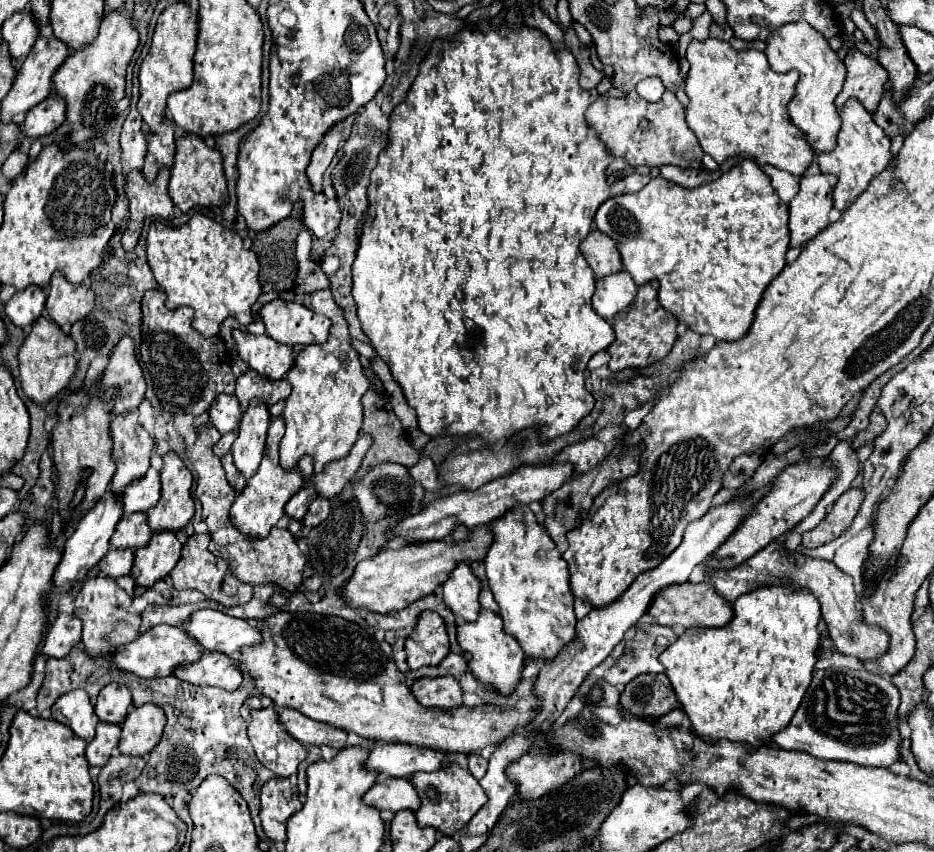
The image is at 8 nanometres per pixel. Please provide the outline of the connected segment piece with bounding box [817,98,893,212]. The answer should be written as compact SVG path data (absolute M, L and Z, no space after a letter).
M855 98L847 100L847 106L839 114L841 114L841 130L837 134L837 146L831 152L821 152L817 156L817 162L821 172L829 172L839 178L833 188L833 204L837 210L843 212L845 208L851 206L853 200L861 196L869 180L873 180L875 174L883 172L891 164L893 154L891 154L891 140L873 122L873 116L859 104L859 100Z

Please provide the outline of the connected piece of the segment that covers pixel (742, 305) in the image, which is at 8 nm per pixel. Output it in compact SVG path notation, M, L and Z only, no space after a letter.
M743 160L741 166L735 166L733 170L729 170L727 174L723 174L721 178L717 178L717 180L713 180L709 184L703 184L699 188L693 188L693 190L681 188L681 186L677 186L673 182L667 182L661 176L651 178L651 182L645 188L641 188L639 192L635 192L635 194L623 194L623 196L609 198L605 204L601 204L601 208L595 214L595 226L601 232L609 234L617 242L623 268L633 276L633 280L635 280L637 286L641 286L641 284L645 284L645 282L649 282L653 278L659 280L659 284L661 284L661 288L659 288L659 302L661 302L661 306L667 312L671 312L679 322L687 324L689 330L693 330L697 334L711 334L711 336L715 336L715 340L725 340L725 342L733 342L733 340L739 340L739 338L745 336L745 332L753 324L753 316L755 316L757 304L761 302L761 296L763 296L765 288L785 268L785 264L787 264L785 262L785 252L789 250L787 220L789 220L787 204L781 202L781 198L777 196L775 188L771 186L769 176L763 174L763 170L753 160Z

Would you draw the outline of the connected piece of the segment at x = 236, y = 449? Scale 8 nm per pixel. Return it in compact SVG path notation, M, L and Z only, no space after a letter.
M251 400L247 412L241 418L237 440L231 448L235 468L245 478L251 478L259 468L259 462L265 452L265 436L267 436L269 422L271 416L267 406L261 400Z

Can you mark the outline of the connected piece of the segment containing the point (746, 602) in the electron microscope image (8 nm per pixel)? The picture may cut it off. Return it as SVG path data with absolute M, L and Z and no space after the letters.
M769 586L747 592L733 602L733 610L735 616L725 628L687 628L663 650L659 662L665 666L665 674L695 734L703 740L709 738L709 742L727 738L757 748L767 744L773 734L791 722L811 684L819 650L817 624L821 620L821 610L811 592L791 592L791 586Z

